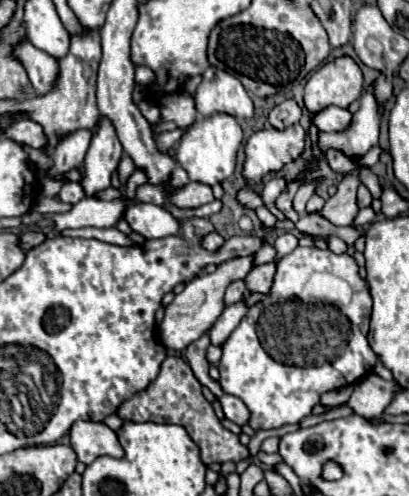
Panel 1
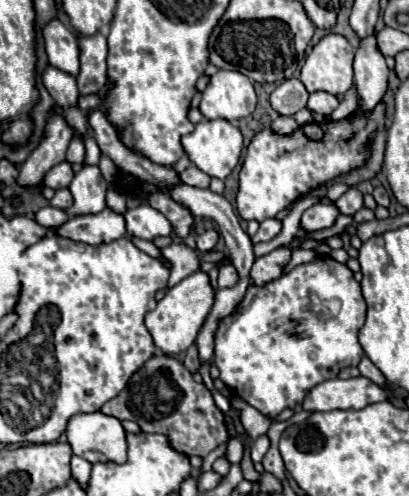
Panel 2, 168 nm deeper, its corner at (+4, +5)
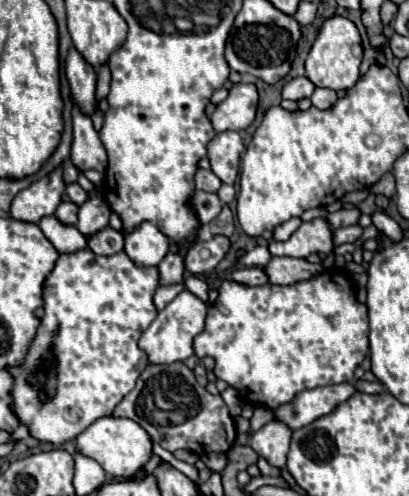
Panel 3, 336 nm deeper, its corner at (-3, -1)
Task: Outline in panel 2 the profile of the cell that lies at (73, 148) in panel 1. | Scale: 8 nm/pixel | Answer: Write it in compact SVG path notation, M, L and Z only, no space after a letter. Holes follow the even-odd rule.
M62 162L62 164L54 166L54 168L46 174L46 178L44 178L44 186L54 188L54 190L68 188L70 182L72 182L72 176L74 176L74 172L72 172L70 164L68 164L68 162Z

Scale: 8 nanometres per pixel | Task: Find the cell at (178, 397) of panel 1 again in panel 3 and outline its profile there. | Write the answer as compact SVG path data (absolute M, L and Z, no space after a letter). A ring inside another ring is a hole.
M149 364L139 376L135 388L117 404L113 416L135 420L165 450L189 450L195 454L225 454L233 446L237 432L227 404L217 394L209 394L197 384L193 372L183 364Z

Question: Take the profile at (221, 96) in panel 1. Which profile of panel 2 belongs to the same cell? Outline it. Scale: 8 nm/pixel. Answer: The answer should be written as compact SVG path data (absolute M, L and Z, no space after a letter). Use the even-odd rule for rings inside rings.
M218 70L212 78L208 88L202 94L200 110L206 120L240 120L252 114L256 106L256 92L252 82L232 70Z

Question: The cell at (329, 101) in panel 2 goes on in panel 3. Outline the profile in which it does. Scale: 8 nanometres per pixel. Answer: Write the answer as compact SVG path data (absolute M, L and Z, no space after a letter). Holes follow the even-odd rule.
M315 88L313 96L311 96L313 106L319 108L319 110L329 110L329 108L333 108L337 100L339 100L339 98L337 98L335 90L327 90L327 88Z

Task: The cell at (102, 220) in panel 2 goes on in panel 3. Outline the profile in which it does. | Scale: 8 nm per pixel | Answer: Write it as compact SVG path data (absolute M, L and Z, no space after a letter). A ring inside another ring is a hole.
M111 226L91 234L87 238L87 248L95 254L103 254L103 256L111 256L123 250L123 234L113 230Z

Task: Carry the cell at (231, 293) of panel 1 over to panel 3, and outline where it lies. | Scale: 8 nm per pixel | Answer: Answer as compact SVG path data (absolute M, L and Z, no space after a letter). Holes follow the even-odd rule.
M235 268L229 276L229 280L245 286L261 286L267 284L267 274L261 268Z

